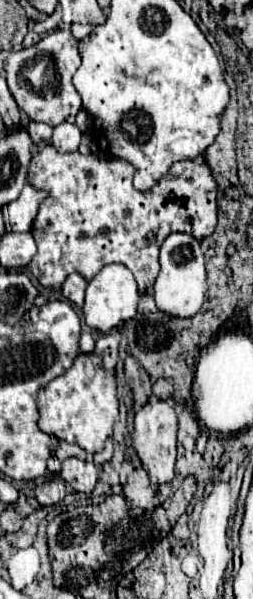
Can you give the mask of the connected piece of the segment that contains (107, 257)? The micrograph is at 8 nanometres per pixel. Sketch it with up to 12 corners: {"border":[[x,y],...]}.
{"border":[[51,144],[29,270],[59,290],[119,262],[143,294],[171,232],[217,226],[203,158],[147,192],[133,164]]}

